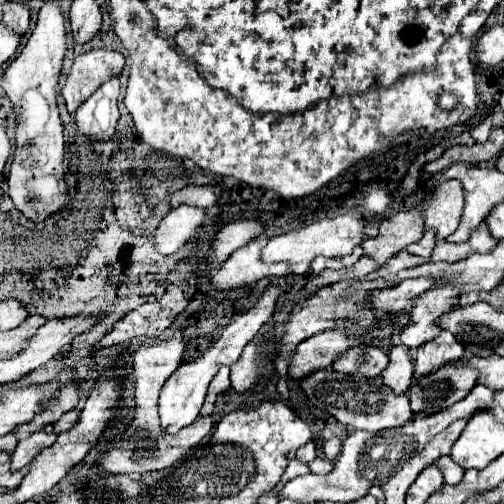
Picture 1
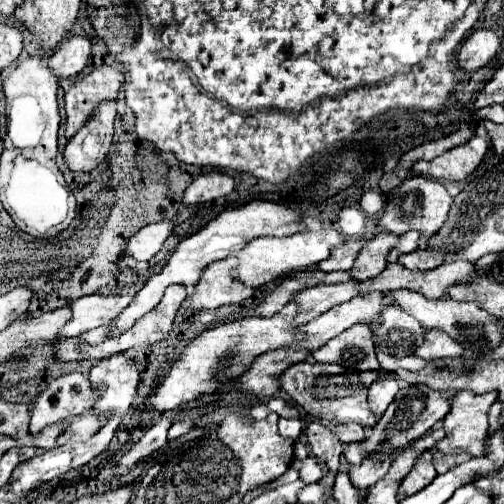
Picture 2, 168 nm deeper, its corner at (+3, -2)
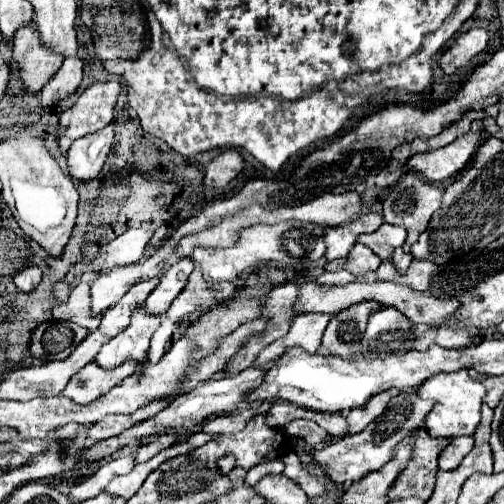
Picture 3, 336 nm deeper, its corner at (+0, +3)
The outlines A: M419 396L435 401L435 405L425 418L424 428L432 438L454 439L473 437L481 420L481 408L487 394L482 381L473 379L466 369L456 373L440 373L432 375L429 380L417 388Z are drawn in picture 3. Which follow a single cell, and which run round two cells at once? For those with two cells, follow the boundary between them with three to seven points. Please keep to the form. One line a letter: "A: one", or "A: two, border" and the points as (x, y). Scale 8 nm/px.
A: one

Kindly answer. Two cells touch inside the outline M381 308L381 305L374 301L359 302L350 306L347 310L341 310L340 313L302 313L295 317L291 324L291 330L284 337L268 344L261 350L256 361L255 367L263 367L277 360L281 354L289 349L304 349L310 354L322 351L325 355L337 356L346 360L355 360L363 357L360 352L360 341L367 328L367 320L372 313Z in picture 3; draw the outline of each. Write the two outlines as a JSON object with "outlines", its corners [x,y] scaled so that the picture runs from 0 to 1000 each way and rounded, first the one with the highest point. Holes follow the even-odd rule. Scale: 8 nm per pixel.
{"outlines":[[[[728,597],[669,621],[669,629],[659,631],[643,657],[635,688],[639,700],[687,714],[720,708],[714,677],[728,651],[728,635],[754,611],[754,603]]],[[[599,621],[587,627],[571,663],[524,688],[502,726],[528,730],[573,692],[603,692],[615,702],[635,698],[643,657],[663,629],[669,621]]]]}

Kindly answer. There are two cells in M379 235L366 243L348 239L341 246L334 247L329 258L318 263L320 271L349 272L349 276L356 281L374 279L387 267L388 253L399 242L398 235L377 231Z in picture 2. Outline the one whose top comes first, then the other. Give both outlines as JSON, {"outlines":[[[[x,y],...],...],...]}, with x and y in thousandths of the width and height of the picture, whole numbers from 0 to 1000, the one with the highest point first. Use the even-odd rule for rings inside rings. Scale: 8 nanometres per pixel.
{"outlines":[[[[748,458],[752,466],[740,466],[740,472],[726,478],[712,496],[712,504],[702,518],[700,530],[690,538],[692,548],[706,558],[724,558],[742,554],[768,530],[770,502],[792,480],[790,466]]],[[[688,472],[677,488],[663,490],[653,512],[631,522],[629,530],[635,538],[647,540],[673,536],[692,538],[702,526],[702,518],[708,504],[712,504],[712,496],[718,494],[718,486],[722,482]]]]}

